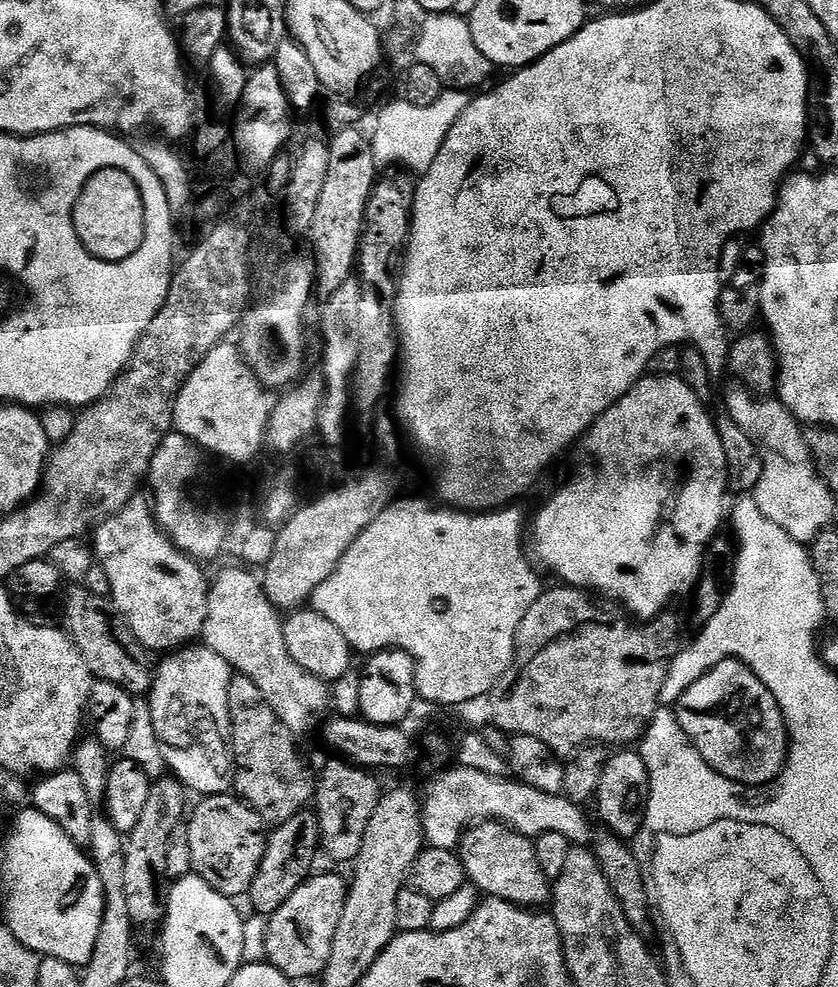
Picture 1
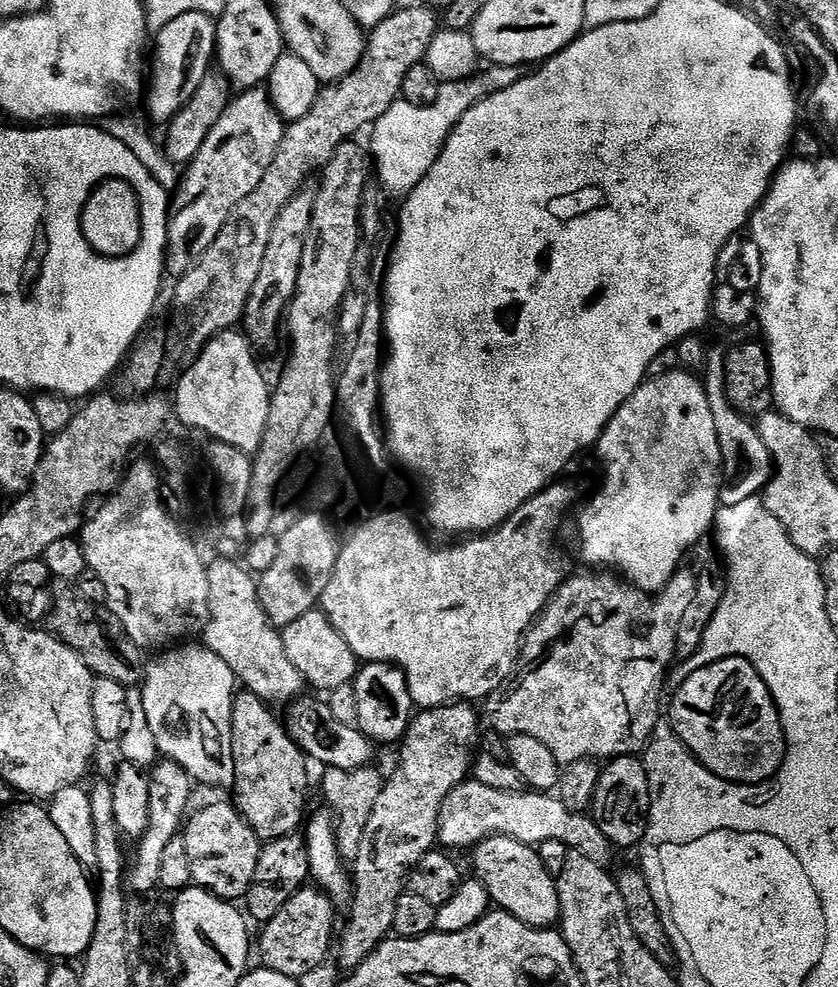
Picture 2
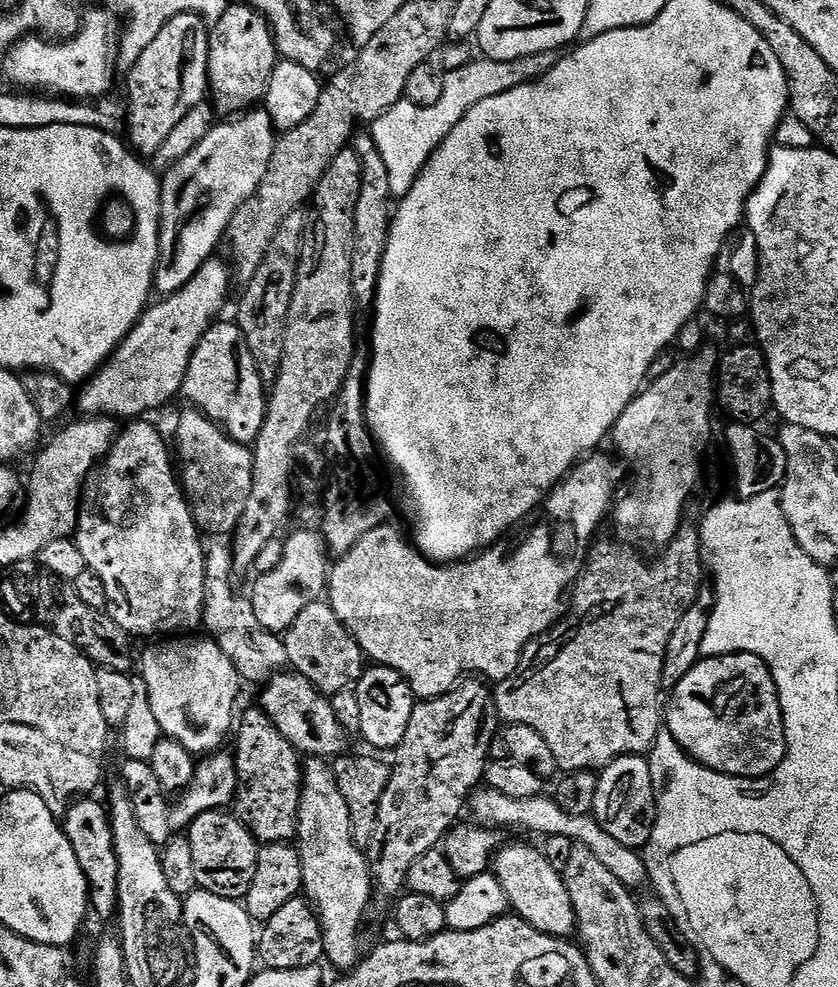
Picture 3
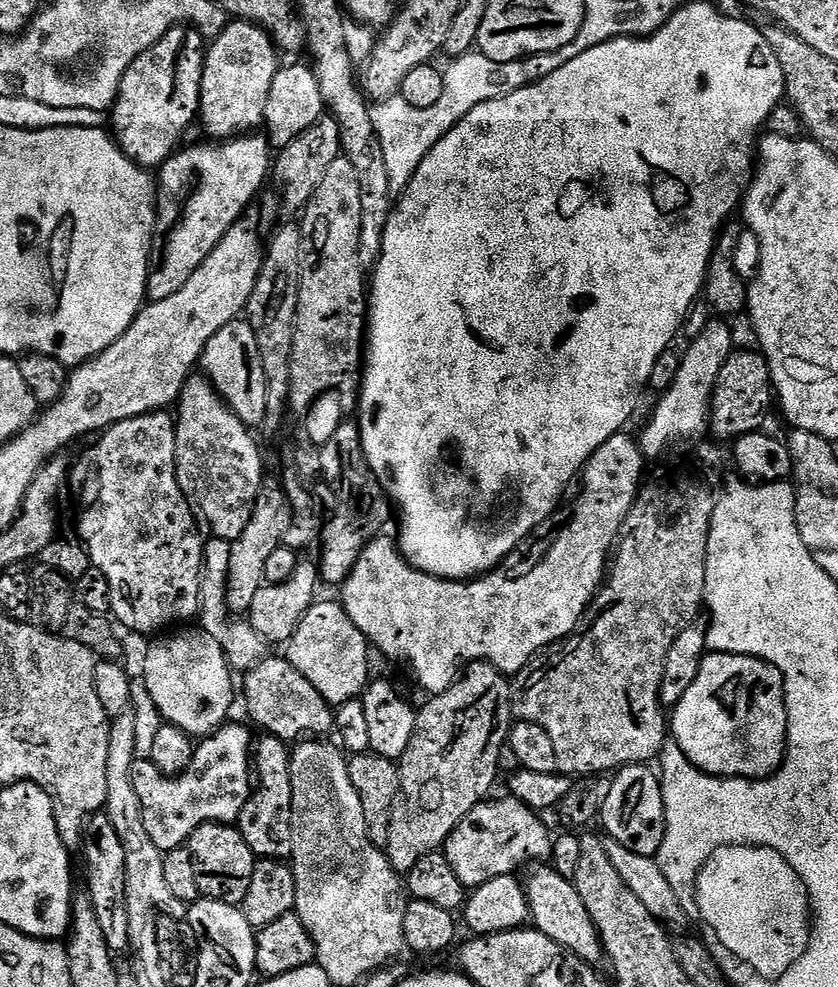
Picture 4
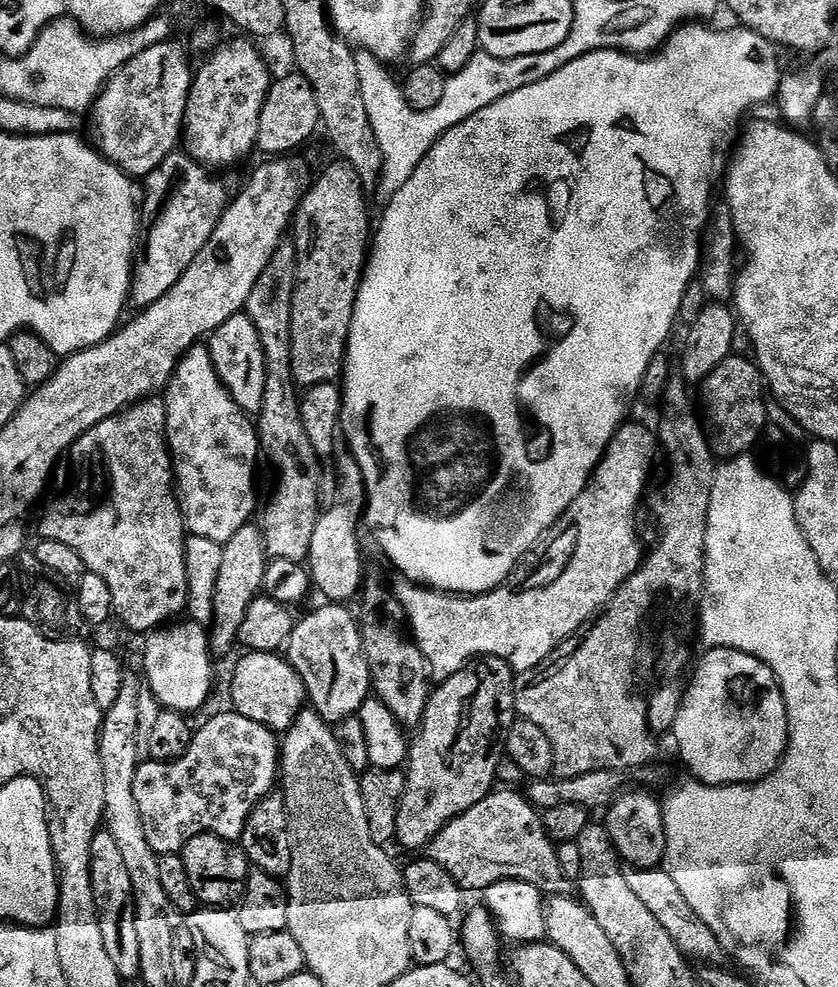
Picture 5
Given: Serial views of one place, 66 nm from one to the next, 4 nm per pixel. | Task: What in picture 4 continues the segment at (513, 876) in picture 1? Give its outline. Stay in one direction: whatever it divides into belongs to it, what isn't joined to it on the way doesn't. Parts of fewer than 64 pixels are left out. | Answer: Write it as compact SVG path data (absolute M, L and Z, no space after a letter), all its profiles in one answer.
M540 864L532 870L528 881L525 879L522 885L525 897L528 899L528 915L536 931L558 942L567 952L573 952L584 963L599 965L599 960L605 959L604 947L575 883L556 872L552 866Z

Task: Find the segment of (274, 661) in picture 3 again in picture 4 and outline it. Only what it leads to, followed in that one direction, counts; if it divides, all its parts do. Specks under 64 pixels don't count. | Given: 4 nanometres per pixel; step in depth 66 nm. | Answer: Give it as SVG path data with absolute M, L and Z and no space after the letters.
M209 539L204 546L204 561L200 570L200 611L198 613L199 627L204 629L221 644L224 657L229 668L243 674L253 668L259 660L265 659L266 643L258 633L251 628L247 619L233 618L225 602L227 569L229 566L230 543L226 540Z

